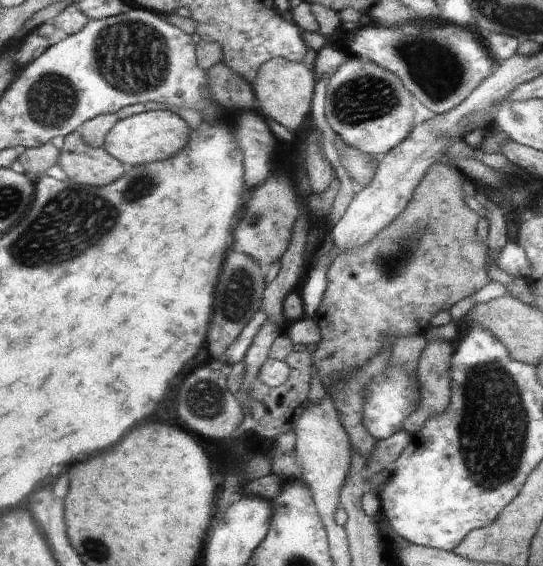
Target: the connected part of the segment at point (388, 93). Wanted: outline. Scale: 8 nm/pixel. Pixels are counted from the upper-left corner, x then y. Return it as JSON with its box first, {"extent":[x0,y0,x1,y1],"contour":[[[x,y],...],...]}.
{"extent":[324,55,418,157],"contour":[[[351,55],[349,61],[343,65],[328,79],[324,114],[329,127],[337,133],[337,137],[348,146],[353,146],[370,156],[382,157],[389,153],[393,147],[397,147],[411,133],[417,125],[414,122],[416,107],[418,106],[414,96],[407,91],[399,77],[393,72],[379,67],[374,62],[364,62],[363,58]]]}

